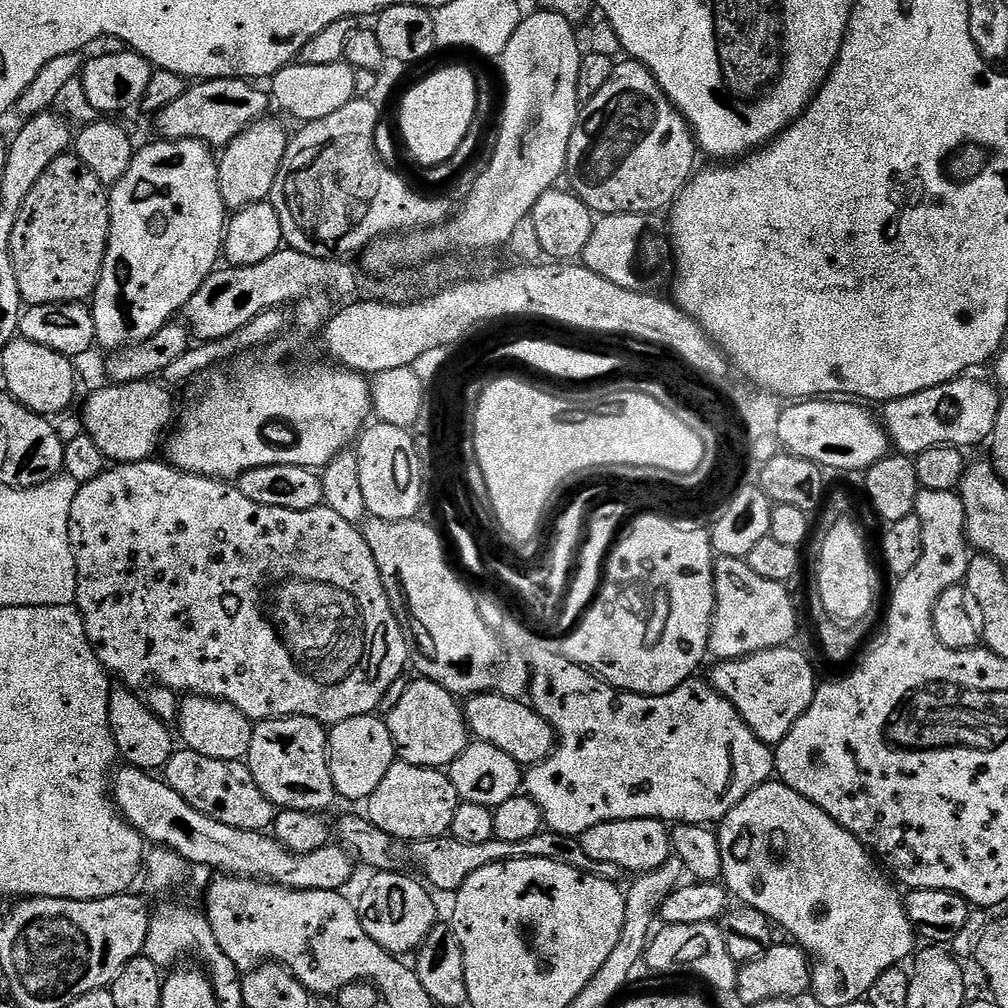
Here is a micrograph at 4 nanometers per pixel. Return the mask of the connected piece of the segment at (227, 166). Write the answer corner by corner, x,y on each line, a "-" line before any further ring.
265,118
251,124
242,134
238,134
238,138
229,142
218,156
218,186
222,190
225,209
239,210
251,204
263,204
271,197
289,139
290,132
278,121

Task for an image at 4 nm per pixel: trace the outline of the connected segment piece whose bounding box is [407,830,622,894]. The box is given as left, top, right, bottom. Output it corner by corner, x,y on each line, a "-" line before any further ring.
541,830
538,834
534,834
534,838
526,838
526,842
502,842
495,838
490,842
458,842
458,838
445,834
429,840
411,841
407,848
409,858
420,867
419,875
437,893
440,891
455,894
462,886
462,882
466,882
466,878
470,878
474,870
482,870
482,866
500,864
503,860
524,858
546,858
550,862
562,862
562,866
574,866
574,870
582,870
591,876
613,882
619,881
619,876
622,876
622,870
614,866
614,862
594,862
594,858
590,858
586,850
582,850
577,837
558,834
551,830

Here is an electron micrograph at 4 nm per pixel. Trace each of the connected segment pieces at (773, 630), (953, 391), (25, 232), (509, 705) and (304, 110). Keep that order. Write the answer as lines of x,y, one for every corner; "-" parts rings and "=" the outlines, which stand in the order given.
716,556
714,560
716,609
708,651
717,661
740,660
762,650
791,645
796,636
796,604
785,585
770,582
750,570
747,559
739,556
=
965,374
918,394
887,401
883,405
882,427
888,434
891,447
899,455
914,458
939,444
969,450
983,440
985,443
992,435
1002,396
995,383
987,379
975,380
972,376
975,375
=
74,154
54,158
54,162
34,183
34,190
30,190
26,202
22,202
18,223
14,225
14,234
10,238
14,275
18,277
20,299
25,305
74,304
87,301
96,293
110,230
108,194
109,189
103,182
94,178
94,170
90,170
90,166
86,166
=
479,692
477,696
467,697
463,709
468,731
479,743
498,746
498,750
510,754
510,758
522,766
541,764
547,756
552,755
558,743
550,722
539,716
531,703
515,696
=
299,62
287,64
282,70
278,70
270,78
270,96
276,104
288,116
293,116
299,122
326,118
342,106
346,106
352,100
357,99
354,86
355,68
351,68
347,62
331,64
330,66
306,66

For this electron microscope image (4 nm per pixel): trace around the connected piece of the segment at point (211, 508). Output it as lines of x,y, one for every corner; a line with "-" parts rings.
153,458
109,467
98,474
98,478
81,484
74,506
70,506
70,542
76,555
75,607
80,609
84,620
86,638
90,638
94,654
105,672
115,679
117,676
119,683
129,689
147,685
148,675
152,675
155,683
165,684
177,694
209,696
230,702
253,722
273,720
276,716
309,716
322,725
331,726
346,722
346,718
375,713
386,690
390,690
390,682
405,675
404,667
409,667
408,637
388,600
378,562
374,562
374,554
370,554
363,531
326,506
297,512
262,506
250,502
235,483
195,476
172,467
163,459

